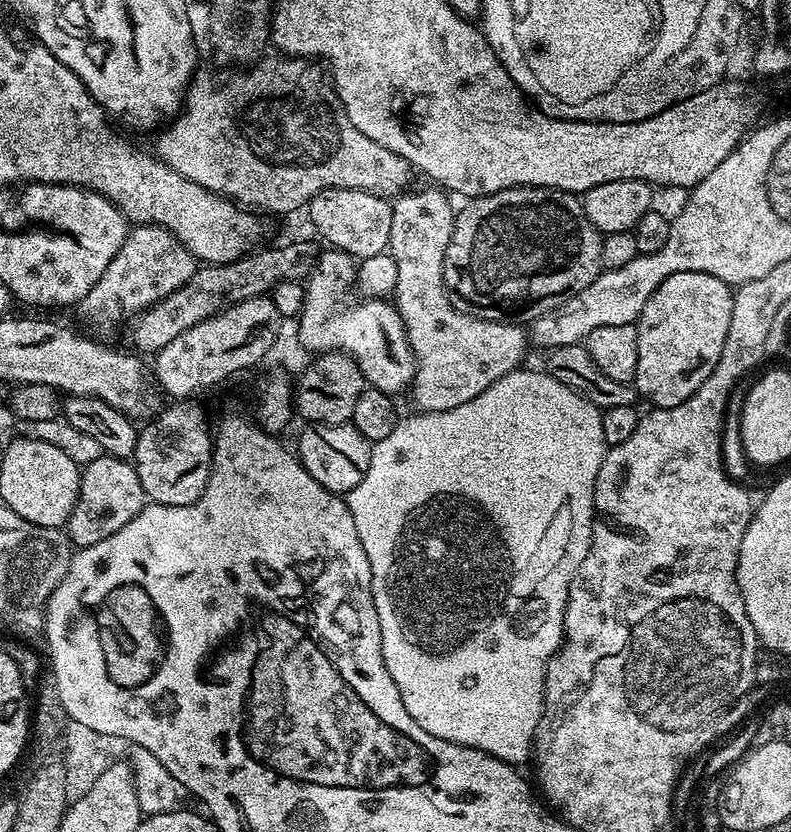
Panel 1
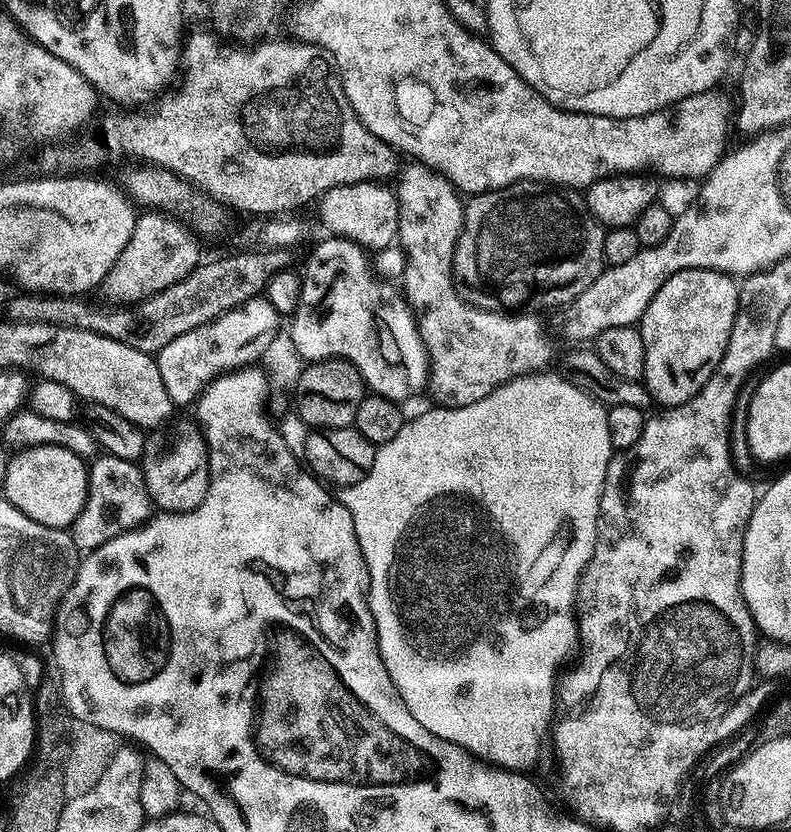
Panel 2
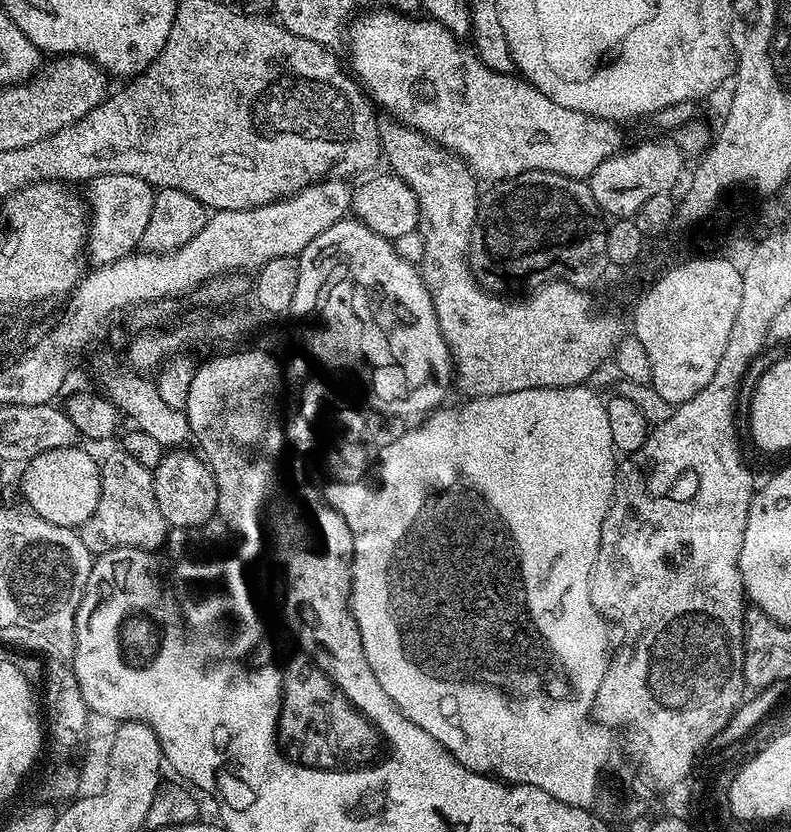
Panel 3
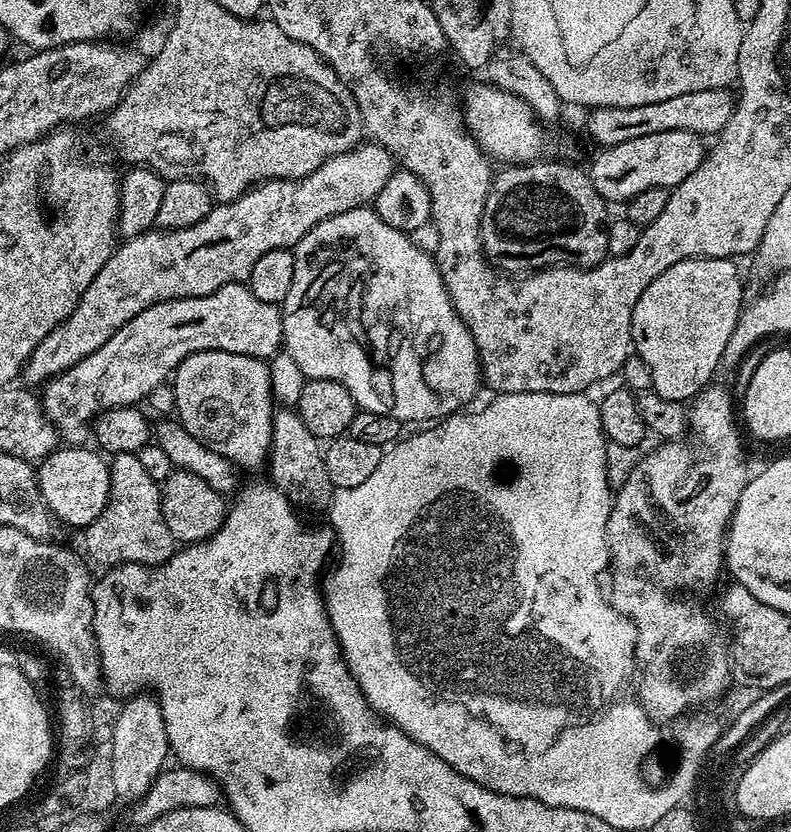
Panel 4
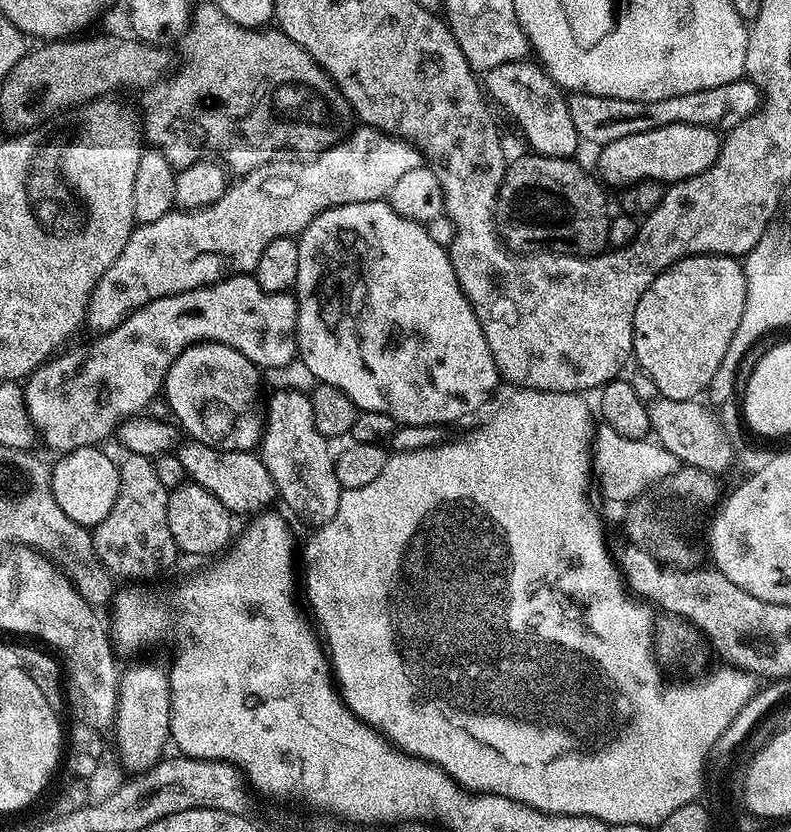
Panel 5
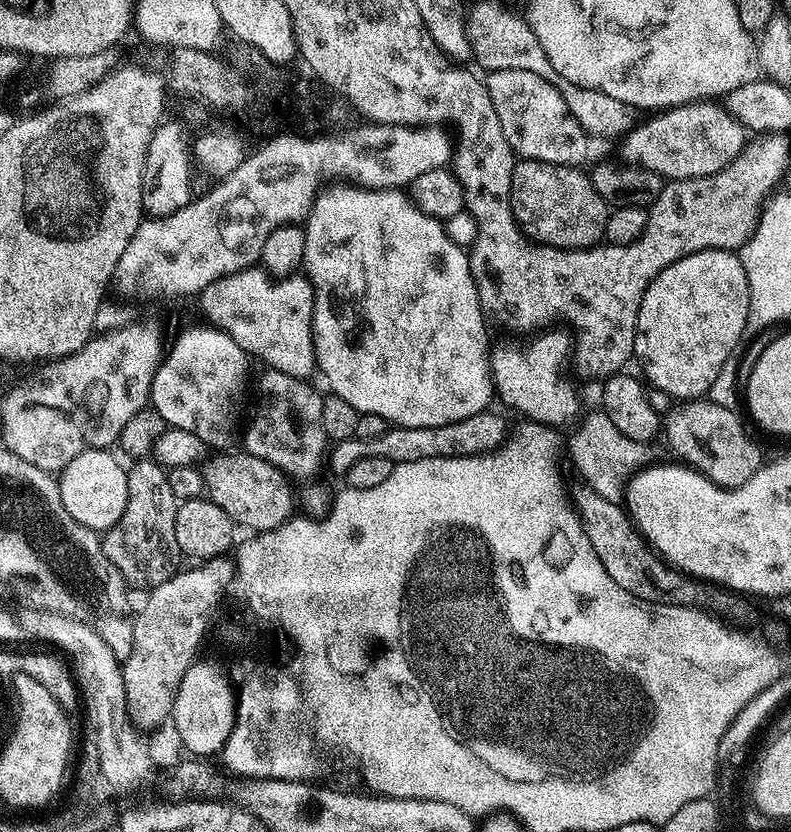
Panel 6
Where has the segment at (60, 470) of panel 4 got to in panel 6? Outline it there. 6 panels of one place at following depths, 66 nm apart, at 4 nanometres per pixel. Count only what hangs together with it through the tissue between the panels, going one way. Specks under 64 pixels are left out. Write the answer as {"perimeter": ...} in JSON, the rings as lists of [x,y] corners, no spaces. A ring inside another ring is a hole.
{"perimeter":[[[103,448],[86,450],[78,454],[74,462],[67,464],[58,476],[62,506],[66,506],[70,518],[74,518],[74,522],[82,522],[82,526],[97,534],[103,534],[113,528],[118,518],[122,518],[122,510],[126,510],[128,474],[125,465],[120,465],[112,454]]]}

